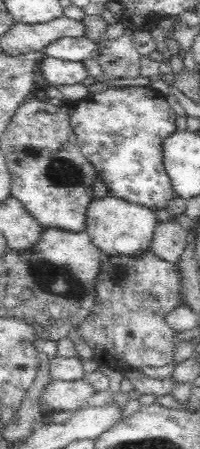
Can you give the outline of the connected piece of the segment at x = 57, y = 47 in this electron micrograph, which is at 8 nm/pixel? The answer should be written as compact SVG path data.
M65 36L61 37L61 39L53 40L53 43L44 47L42 52L47 57L82 62L86 57L89 58L98 46L101 48L103 44L101 42L97 44L87 36Z

